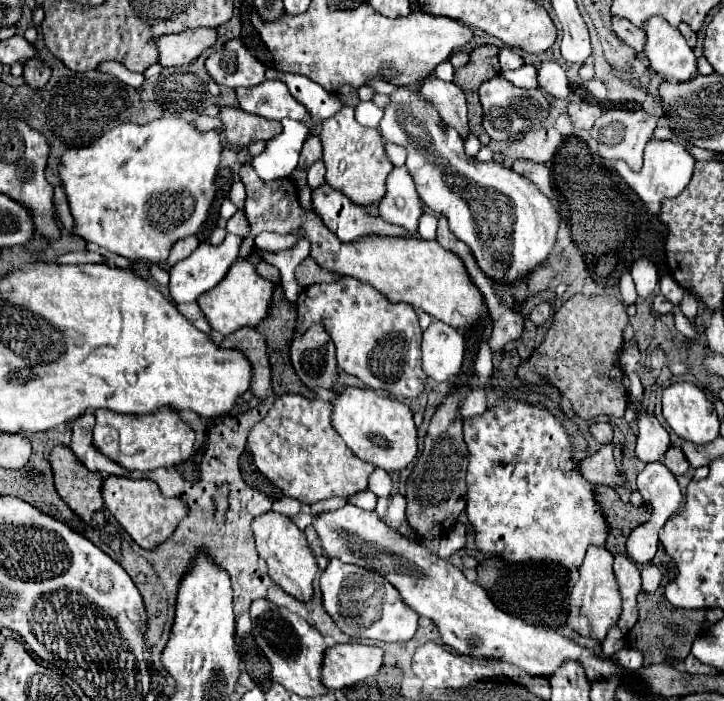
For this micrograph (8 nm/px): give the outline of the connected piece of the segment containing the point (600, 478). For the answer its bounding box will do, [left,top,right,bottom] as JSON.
[576,446,626,486]

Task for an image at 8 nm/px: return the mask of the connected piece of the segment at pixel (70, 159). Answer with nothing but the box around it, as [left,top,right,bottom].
[60,118,222,264]

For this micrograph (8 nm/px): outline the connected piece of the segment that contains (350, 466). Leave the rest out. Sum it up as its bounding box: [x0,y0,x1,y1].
[248,394,374,506]

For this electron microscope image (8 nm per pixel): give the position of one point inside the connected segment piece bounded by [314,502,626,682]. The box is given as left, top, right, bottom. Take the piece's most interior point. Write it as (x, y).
(469, 623)

